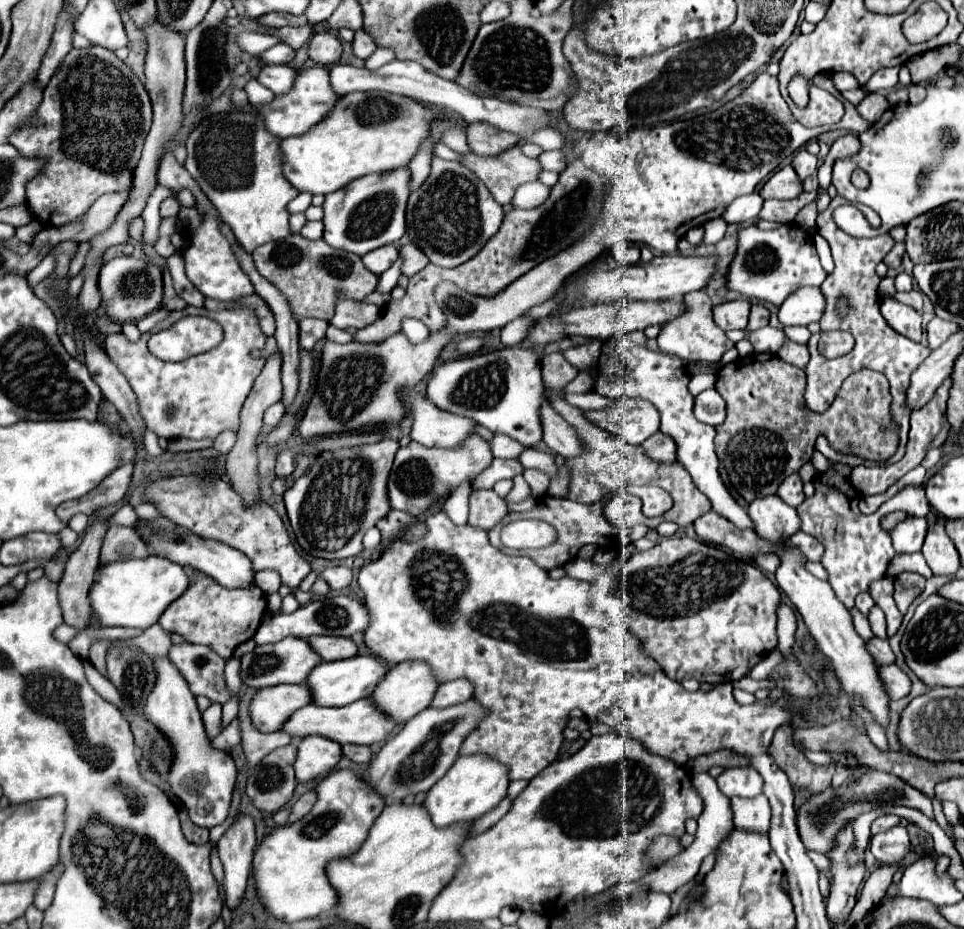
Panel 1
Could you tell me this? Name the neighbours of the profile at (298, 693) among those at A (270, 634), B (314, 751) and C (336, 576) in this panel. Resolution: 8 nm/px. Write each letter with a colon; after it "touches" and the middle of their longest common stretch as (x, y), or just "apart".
A: apart
B: apart
C: apart

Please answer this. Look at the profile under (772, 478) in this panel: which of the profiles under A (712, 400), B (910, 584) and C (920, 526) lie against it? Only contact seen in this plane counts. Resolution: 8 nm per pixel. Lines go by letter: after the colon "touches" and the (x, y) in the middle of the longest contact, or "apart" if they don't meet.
A: touches (725, 405)
B: apart
C: apart

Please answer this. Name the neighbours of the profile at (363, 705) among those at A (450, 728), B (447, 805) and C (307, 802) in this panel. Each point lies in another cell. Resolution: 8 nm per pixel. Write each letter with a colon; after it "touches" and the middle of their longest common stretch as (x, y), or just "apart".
A: touches (392, 733)
B: apart
C: apart

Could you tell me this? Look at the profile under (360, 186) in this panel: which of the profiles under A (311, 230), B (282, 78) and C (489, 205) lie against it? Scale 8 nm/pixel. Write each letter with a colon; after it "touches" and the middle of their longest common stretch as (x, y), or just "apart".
A: touches (323, 228)
B: apart
C: touches (405, 211)

